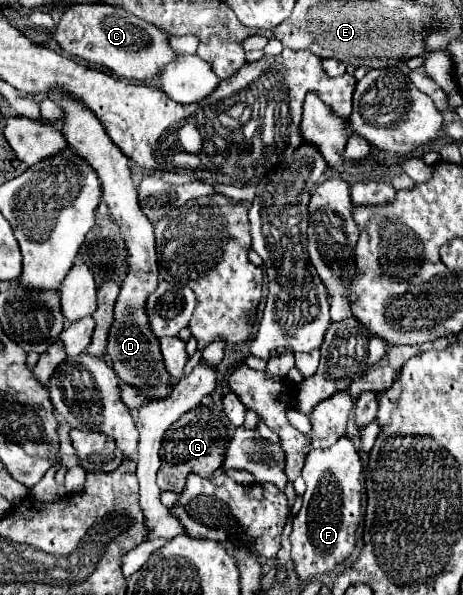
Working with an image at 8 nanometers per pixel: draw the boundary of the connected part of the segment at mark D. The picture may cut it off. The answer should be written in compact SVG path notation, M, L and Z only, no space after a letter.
M61 91L49 93L49 99L59 103L65 109L63 115L63 137L95 171L99 171L99 177L103 179L103 201L107 203L113 219L119 225L121 237L125 241L127 249L127 277L121 283L121 293L115 303L115 321L109 329L107 337L107 359L111 361L117 377L121 383L135 387L139 393L147 395L149 399L163 399L171 393L173 383L169 377L169 371L165 369L161 345L159 339L153 335L149 317L147 317L147 297L157 289L159 283L159 265L157 265L157 253L155 253L155 235L151 221L143 215L139 209L137 189L131 179L129 159L119 151L119 147L109 139L103 125L83 107L83 103L63 95Z

